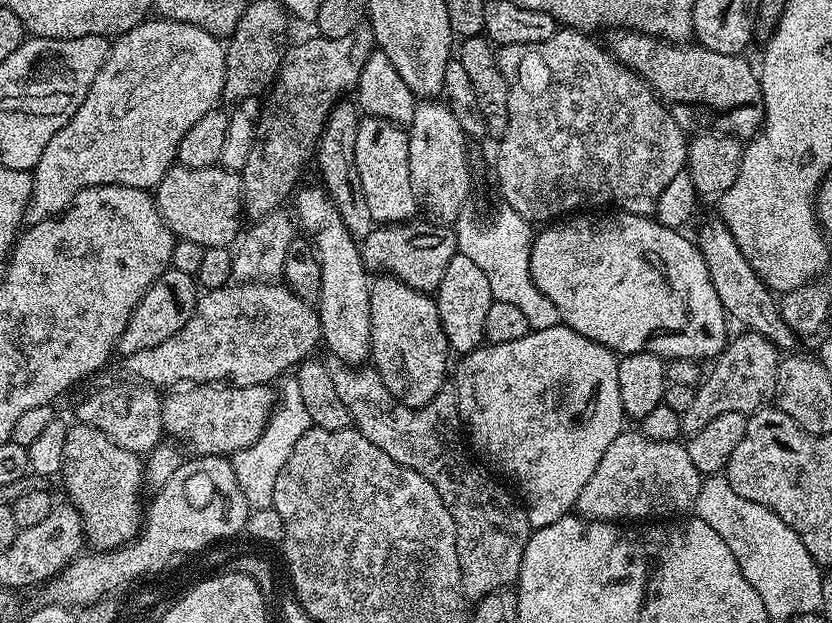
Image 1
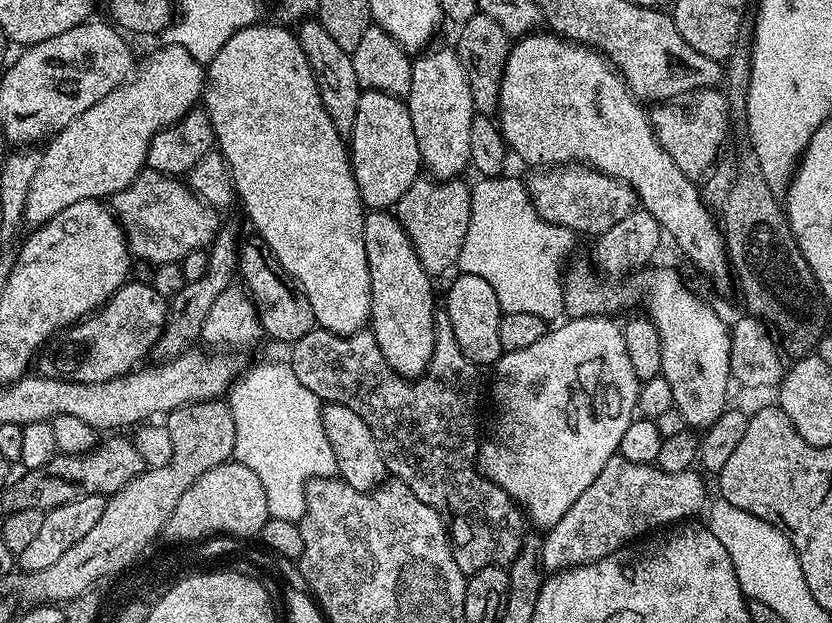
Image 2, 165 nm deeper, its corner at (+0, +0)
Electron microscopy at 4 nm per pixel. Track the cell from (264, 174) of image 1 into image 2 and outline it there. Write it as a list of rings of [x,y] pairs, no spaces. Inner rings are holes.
[[[227,230],[216,233],[210,247],[207,249],[208,265],[206,274],[194,282],[187,282],[178,294],[174,294],[168,300],[168,323],[164,326],[164,332],[158,338],[154,349],[154,356],[157,361],[167,362],[178,358],[182,353],[189,351],[193,341],[200,340],[200,328],[206,322],[206,314],[210,314],[210,306],[218,299],[222,290],[233,287],[238,276],[240,267],[240,245],[241,241]]]

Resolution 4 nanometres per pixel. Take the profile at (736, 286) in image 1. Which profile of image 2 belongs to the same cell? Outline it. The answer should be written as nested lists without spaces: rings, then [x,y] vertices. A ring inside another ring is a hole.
[[[537,30],[529,35],[519,37],[511,45],[508,53],[508,61],[504,67],[502,74],[502,86],[500,87],[500,106],[498,109],[498,127],[507,147],[517,152],[522,159],[528,164],[540,164],[536,166],[563,166],[573,162],[587,164],[589,168],[596,168],[599,172],[604,172],[607,176],[613,176],[615,180],[620,180],[632,189],[635,194],[639,207],[645,212],[649,212],[652,217],[660,223],[661,229],[665,233],[668,232],[676,239],[678,247],[684,251],[686,259],[690,260],[694,267],[705,272],[718,287],[724,288],[730,284],[730,265],[728,263],[728,253],[724,251],[724,234],[721,225],[712,217],[710,209],[704,205],[704,200],[700,197],[700,192],[696,189],[697,181],[691,176],[682,174],[682,170],[678,170],[678,166],[674,166],[674,158],[670,158],[670,154],[666,154],[666,150],[662,150],[662,146],[658,142],[656,132],[652,129],[649,113],[644,112],[645,105],[637,100],[628,89],[628,83],[620,77],[619,72],[600,52],[594,51],[593,48],[587,48],[585,44],[573,44],[571,40],[566,40],[562,36],[557,36],[548,30]]]

